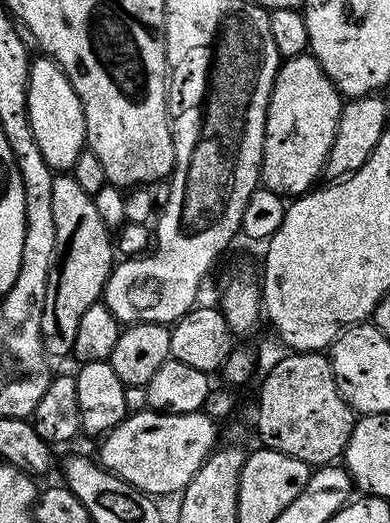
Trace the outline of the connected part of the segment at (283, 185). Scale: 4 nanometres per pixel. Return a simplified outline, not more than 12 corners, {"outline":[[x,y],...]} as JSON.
{"outline":[[313,55],[279,64],[260,174],[293,199],[323,176],[343,104]]}

